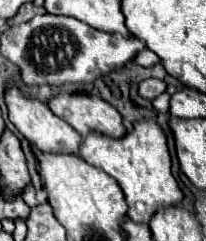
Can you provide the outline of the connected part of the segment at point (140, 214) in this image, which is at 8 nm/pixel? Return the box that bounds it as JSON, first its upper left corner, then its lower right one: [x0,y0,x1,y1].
[80,119,182,223]

